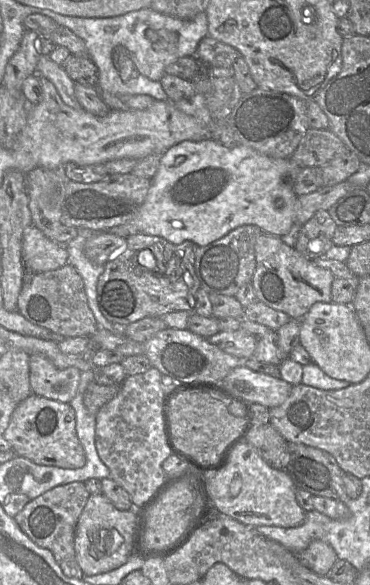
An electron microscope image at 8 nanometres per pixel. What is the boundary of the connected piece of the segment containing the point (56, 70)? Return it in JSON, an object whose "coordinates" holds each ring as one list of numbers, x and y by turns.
{"coordinates":[[41,56,37,63,36,73,39,76,47,78,54,84,62,101,66,105,74,109,82,108,75,97,75,82,61,65,50,60,48,56]]}

